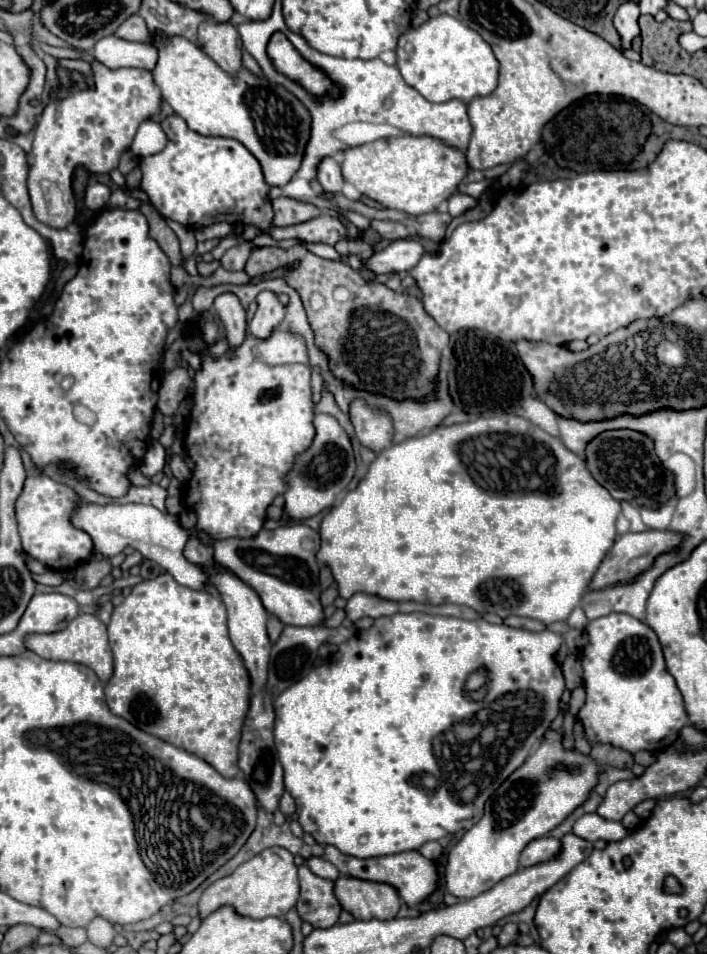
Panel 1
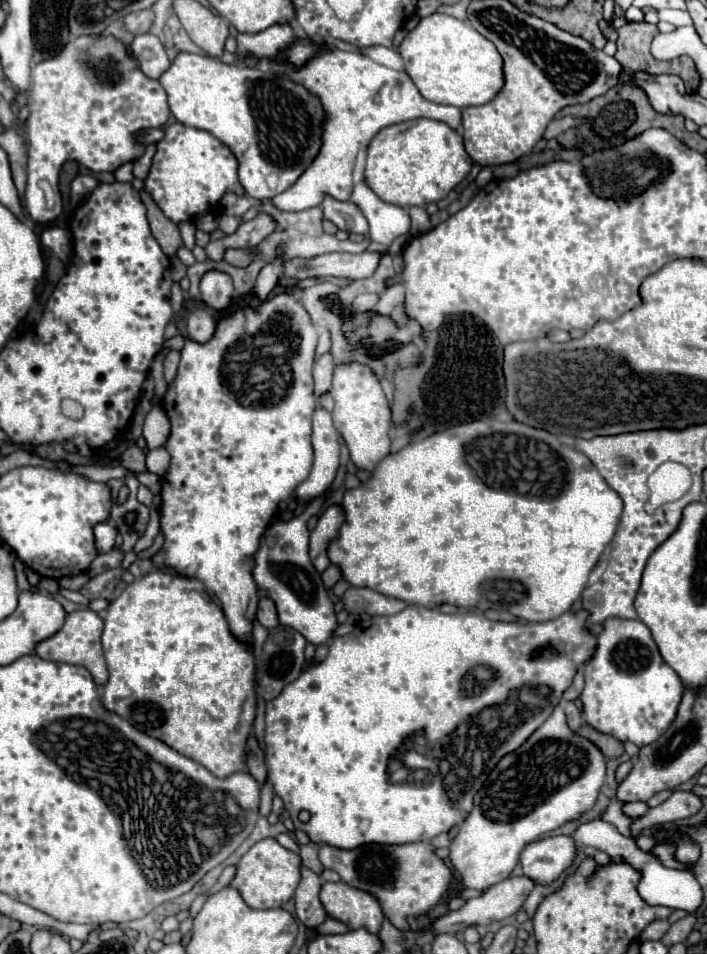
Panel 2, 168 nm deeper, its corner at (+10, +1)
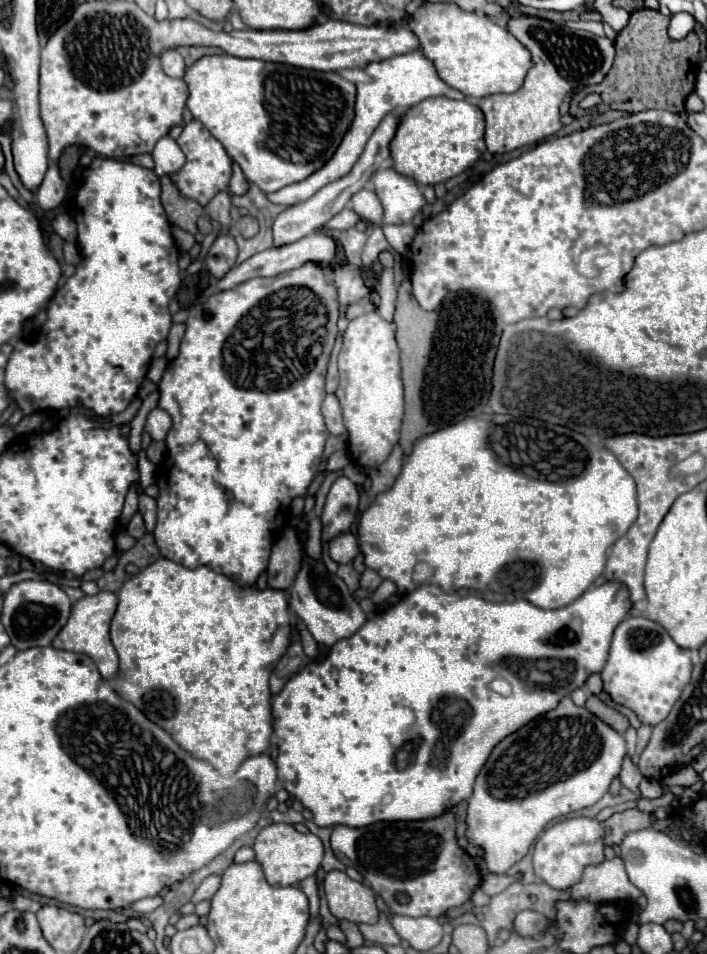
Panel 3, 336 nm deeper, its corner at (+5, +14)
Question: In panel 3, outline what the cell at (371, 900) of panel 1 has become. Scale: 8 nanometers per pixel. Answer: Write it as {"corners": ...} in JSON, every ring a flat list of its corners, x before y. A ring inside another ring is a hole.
{"corners":[[331,870,323,880,323,888,329,910,335,918,351,920,357,924,375,924,379,920,377,898,367,884,351,880,341,870]]}

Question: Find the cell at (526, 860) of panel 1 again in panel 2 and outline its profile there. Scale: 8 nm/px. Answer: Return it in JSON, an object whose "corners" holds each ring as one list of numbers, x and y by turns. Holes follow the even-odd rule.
{"corners":[[568,835,538,839,522,851,524,875,540,885,552,885,576,859,576,841]]}

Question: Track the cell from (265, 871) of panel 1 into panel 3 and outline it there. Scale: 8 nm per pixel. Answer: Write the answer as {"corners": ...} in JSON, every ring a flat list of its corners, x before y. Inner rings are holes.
{"corners":[[271,824,259,832,253,844,255,862,261,864,265,880,271,886,295,886,303,878,313,876,323,858,321,840,315,834,299,834,291,824]]}

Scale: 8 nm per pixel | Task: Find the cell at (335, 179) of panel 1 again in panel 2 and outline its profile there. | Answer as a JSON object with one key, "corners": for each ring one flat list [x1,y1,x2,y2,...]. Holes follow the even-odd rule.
{"corners":[[326,197,322,201,322,209,324,209,324,217,332,221,338,229,360,235,368,233,368,221,352,201,336,201,332,197]]}

